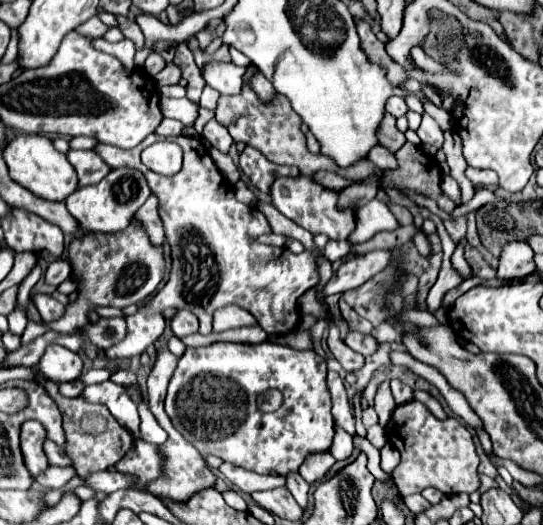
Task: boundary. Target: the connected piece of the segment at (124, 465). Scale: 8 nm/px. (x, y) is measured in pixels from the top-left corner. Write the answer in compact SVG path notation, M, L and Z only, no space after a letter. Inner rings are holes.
M135 440L133 448L117 462L117 470L123 474L135 474L137 490L143 490L145 484L161 474L161 454L159 446L147 444L143 440Z

